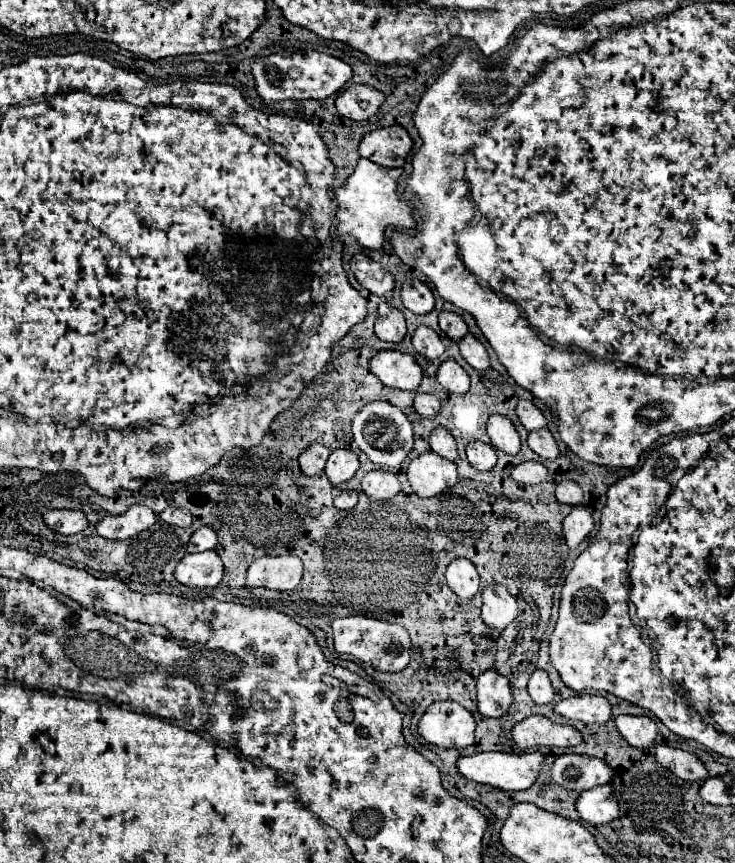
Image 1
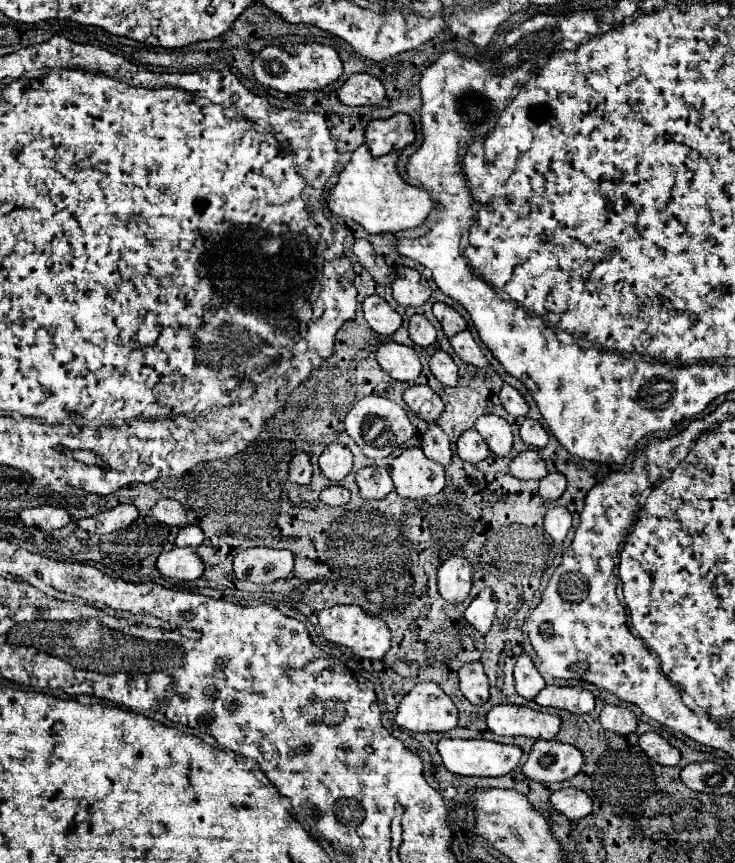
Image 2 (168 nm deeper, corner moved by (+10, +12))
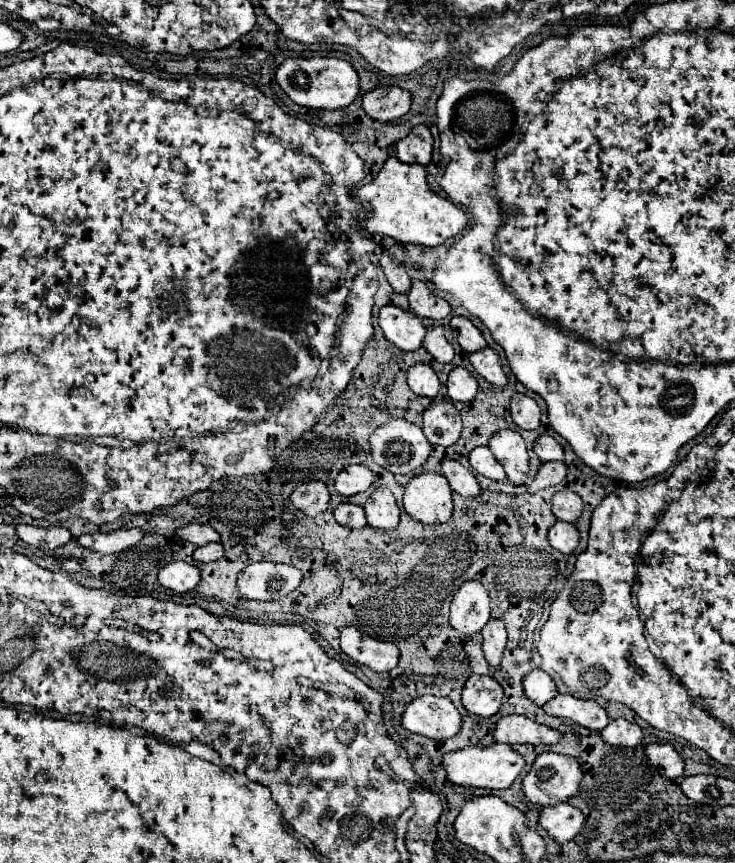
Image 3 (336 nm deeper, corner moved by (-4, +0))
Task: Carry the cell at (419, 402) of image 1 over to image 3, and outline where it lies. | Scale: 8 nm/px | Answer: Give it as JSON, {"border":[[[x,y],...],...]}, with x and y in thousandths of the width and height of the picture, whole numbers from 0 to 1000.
{"border":[[[590,466],[577,477],[577,503],[588,514],[596,517],[615,517],[626,508],[629,484],[615,466]]]}

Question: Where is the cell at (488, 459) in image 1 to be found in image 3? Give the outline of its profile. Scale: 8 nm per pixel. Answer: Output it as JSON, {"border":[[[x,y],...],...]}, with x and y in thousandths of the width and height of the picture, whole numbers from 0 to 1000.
{"border":[[[650,517],[639,524],[639,540],[645,547],[672,556],[672,559],[686,559],[688,556],[688,549],[680,540],[680,535],[672,531],[672,526],[667,526],[667,519],[664,517]]]}

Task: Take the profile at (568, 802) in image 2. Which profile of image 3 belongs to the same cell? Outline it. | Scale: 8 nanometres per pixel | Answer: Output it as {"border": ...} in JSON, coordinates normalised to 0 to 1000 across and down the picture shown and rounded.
{"border":[[[759,932],[735,939],[732,957],[740,959],[756,976],[773,976],[786,966],[786,962],[792,962],[795,948],[786,936],[776,932]]]}

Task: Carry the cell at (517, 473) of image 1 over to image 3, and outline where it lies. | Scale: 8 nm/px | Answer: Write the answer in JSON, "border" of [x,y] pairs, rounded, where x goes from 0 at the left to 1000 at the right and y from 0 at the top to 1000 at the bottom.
{"border":[[[743,535],[735,540],[727,559],[721,561],[721,570],[732,570],[746,563],[759,563],[770,556],[770,538],[767,535]]]}

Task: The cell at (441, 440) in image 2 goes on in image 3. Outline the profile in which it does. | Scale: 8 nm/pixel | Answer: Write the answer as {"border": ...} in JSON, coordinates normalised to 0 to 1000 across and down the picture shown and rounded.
{"border":[[[604,533],[601,535],[601,549],[607,552],[612,565],[618,570],[623,570],[626,575],[645,577],[645,575],[653,572],[653,563],[650,563],[648,552],[637,542],[631,542],[626,535],[620,535],[620,533]]]}

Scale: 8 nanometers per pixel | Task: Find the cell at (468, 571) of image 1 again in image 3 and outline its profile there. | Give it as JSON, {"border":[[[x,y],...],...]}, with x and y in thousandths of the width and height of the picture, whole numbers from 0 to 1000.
{"border":[[[631,674],[612,700],[612,725],[629,735],[653,732],[667,718],[667,693],[653,674]]]}

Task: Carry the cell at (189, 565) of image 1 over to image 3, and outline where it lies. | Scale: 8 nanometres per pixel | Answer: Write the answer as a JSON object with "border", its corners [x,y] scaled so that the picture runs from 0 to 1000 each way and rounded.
{"border":[[[231,651],[215,663],[215,674],[237,686],[259,686],[272,674],[272,660],[256,651]]]}

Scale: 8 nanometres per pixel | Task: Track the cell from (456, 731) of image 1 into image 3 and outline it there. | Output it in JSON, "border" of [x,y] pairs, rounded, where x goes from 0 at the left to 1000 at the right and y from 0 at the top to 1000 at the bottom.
{"border":[[[571,806],[552,818],[547,827],[547,841],[590,857],[610,857],[623,851],[629,830],[610,809]]]}

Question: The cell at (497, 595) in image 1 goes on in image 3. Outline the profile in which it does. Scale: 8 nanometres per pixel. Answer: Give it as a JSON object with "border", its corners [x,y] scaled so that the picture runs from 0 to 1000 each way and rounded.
{"border":[[[667,718],[656,728],[653,735],[659,737],[656,753],[659,753],[659,760],[661,760],[661,767],[667,769],[669,776],[675,776],[680,772],[683,756],[688,751],[688,728],[686,728],[686,721],[683,718]]]}

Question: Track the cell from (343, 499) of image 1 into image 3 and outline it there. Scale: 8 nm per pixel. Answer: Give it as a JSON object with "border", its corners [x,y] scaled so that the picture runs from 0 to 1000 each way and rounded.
{"border":[[[465,582],[460,584],[460,589],[454,591],[454,600],[460,607],[473,610],[473,612],[495,612],[498,610],[498,596],[493,586],[476,584],[476,582]]]}

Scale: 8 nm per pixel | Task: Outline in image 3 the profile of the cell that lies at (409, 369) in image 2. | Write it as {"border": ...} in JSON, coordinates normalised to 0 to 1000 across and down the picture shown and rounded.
{"border":[[[566,422],[555,429],[555,447],[569,459],[593,461],[599,457],[599,440],[582,422]]]}

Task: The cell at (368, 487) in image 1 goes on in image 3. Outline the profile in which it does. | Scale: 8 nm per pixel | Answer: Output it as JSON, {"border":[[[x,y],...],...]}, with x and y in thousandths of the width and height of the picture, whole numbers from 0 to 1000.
{"border":[[[514,565],[495,586],[501,610],[514,614],[533,614],[544,605],[544,589],[528,565]]]}

